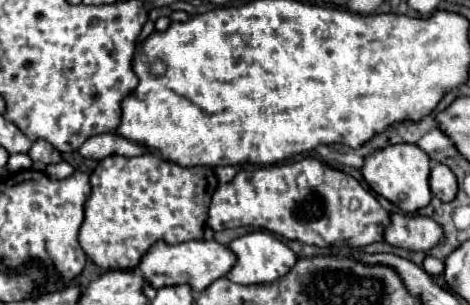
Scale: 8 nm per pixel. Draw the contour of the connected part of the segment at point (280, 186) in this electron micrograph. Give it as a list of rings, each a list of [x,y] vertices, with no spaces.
[[[310,156],[292,164],[274,164],[262,166],[256,170],[240,170],[232,182],[220,184],[212,196],[210,218],[208,224],[214,232],[226,228],[250,226],[250,228],[266,228],[272,234],[284,236],[288,240],[300,240],[306,244],[314,244],[320,248],[342,248],[342,246],[366,246],[382,240],[378,236],[378,228],[386,224],[388,212],[378,204],[378,200],[360,186],[360,182],[336,168],[326,166],[322,160]]]

